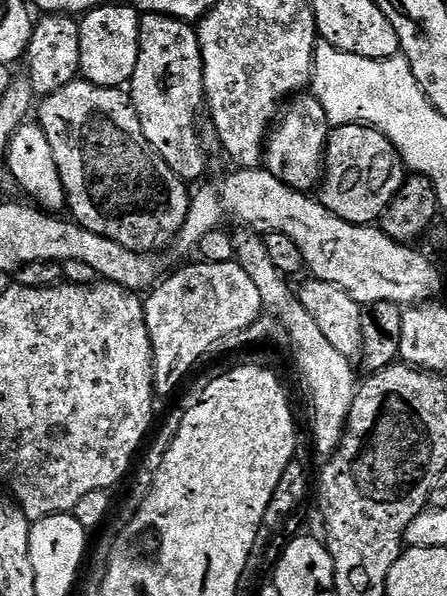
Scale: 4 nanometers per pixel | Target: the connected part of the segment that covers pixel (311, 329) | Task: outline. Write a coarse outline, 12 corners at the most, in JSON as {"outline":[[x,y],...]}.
{"outline":[[233,235],[235,262],[285,330],[321,457],[341,444],[354,364],[275,269],[264,238]]}

